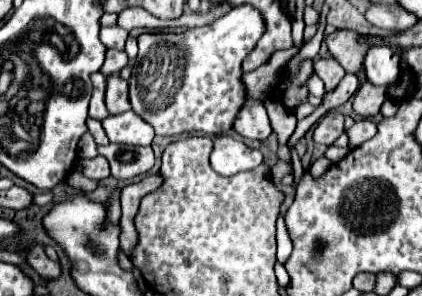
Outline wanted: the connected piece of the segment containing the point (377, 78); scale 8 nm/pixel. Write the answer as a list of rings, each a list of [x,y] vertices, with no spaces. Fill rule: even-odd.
[[[372,47],[366,55],[366,75],[374,85],[392,85],[400,73],[400,57],[388,47]]]

